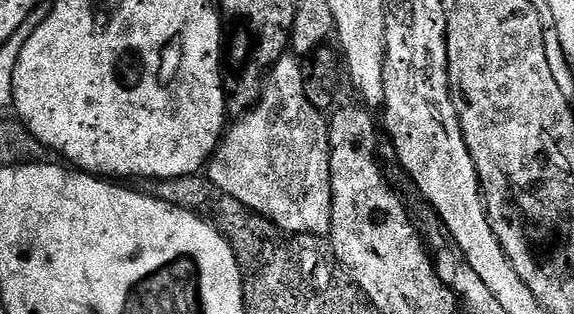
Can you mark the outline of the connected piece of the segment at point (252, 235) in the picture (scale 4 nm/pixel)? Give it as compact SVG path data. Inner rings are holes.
M208 176L176 177L166 181L145 179L140 182L139 189L146 197L154 197L168 205L191 211L197 217L205 218L213 228L218 229L225 237L238 259L244 256L243 250L252 251L257 255L265 249L265 229L270 228L269 221L250 212L234 197L227 195L219 187L215 187L215 183L211 183Z

